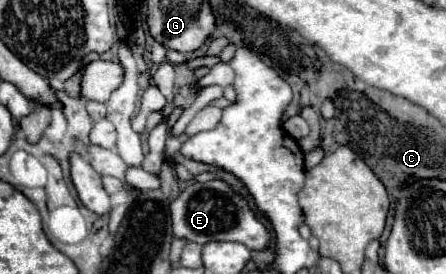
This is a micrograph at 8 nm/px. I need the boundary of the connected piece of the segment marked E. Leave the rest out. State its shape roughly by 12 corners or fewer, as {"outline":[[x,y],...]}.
{"outline":[[227,183],[171,205],[173,237],[265,249],[269,231]]}

